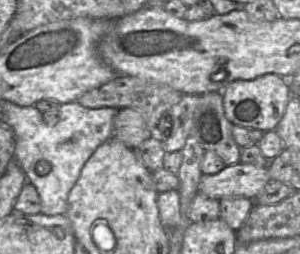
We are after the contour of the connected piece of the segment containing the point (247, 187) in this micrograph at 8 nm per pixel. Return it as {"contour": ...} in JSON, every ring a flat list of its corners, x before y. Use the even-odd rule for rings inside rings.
{"contour":[[237,163,226,166,214,175,203,174,198,184,198,192,217,200,226,197,255,200,269,181,268,166]]}

